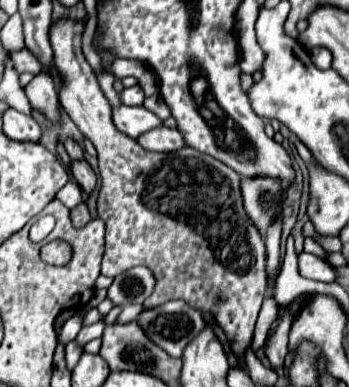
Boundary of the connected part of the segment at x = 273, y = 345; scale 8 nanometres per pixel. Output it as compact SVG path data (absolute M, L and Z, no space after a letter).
M296 304L292 310L286 310L284 316L282 316L282 322L280 326L276 328L276 332L272 334L270 342L268 342L268 348L266 348L266 354L268 354L268 360L274 368L282 368L284 366L284 356L288 354L288 330L290 330L290 320L292 316L300 310L300 306Z

